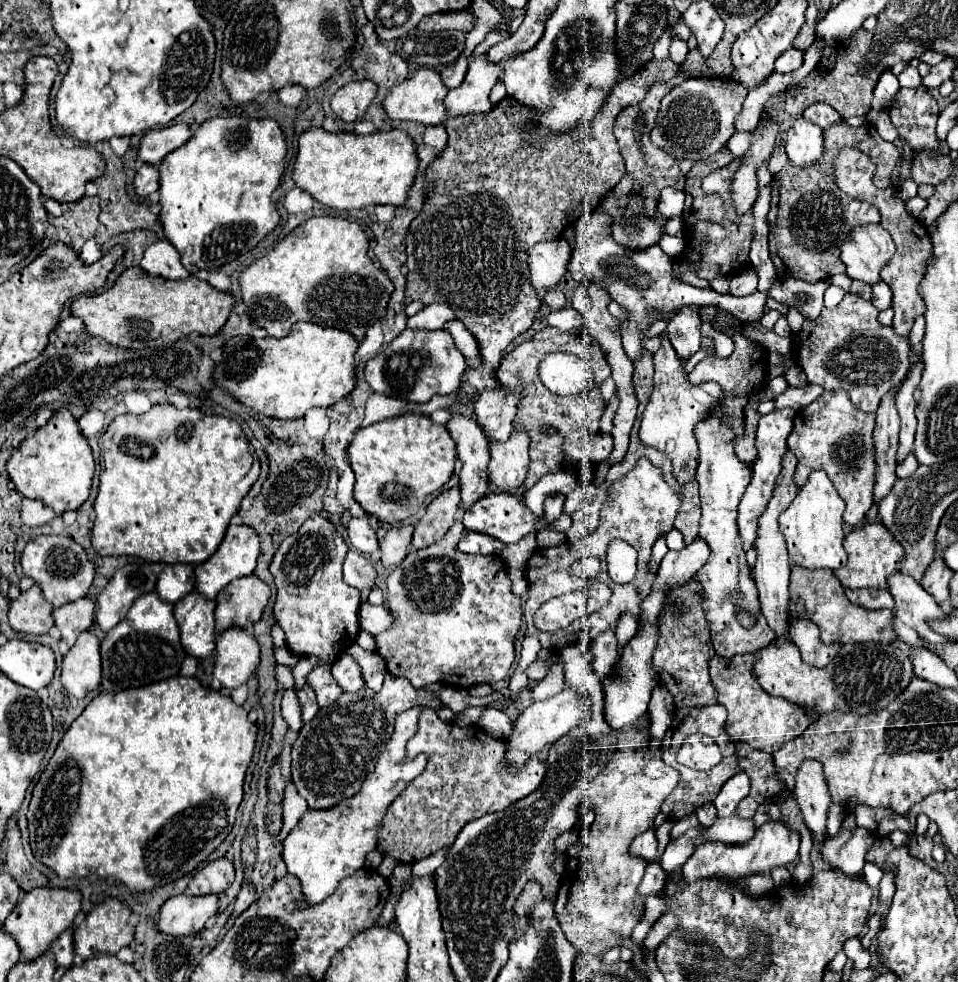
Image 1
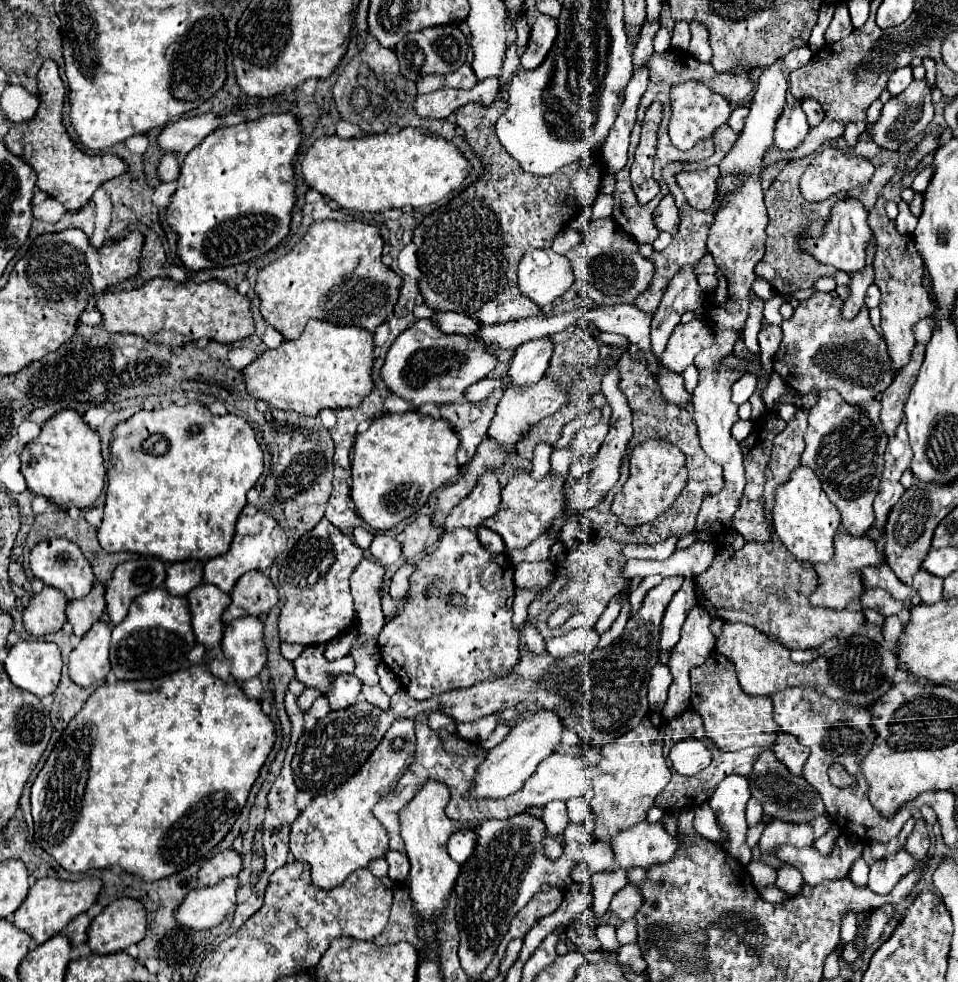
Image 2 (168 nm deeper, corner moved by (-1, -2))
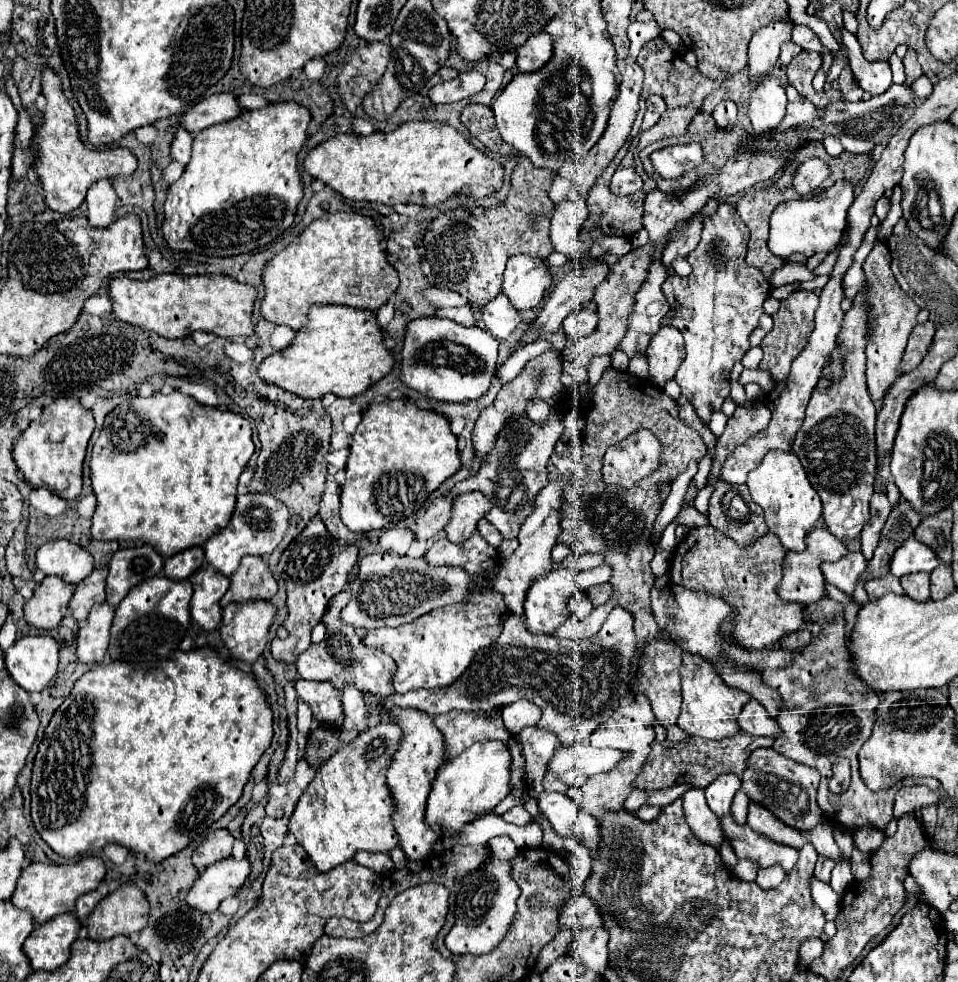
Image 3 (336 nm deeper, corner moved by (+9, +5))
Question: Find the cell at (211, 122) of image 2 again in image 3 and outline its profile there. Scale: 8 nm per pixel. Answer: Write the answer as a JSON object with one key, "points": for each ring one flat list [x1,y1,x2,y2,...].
{"points":[[213,94,179,116,179,126,191,134,197,134,199,130,205,130,217,122,227,122,239,116,239,112,241,110,233,94]]}

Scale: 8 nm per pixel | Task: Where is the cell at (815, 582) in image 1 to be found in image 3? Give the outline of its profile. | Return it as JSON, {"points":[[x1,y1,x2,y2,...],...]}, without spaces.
{"points":[[711,526,693,528,671,558,671,582,695,592,719,596,731,604,731,608,737,610,737,622,731,632,735,642,743,648,763,650,807,624,807,608,803,604,785,604,777,598,777,588,783,580,785,554,787,552,773,532,767,532,749,546,739,546]]}

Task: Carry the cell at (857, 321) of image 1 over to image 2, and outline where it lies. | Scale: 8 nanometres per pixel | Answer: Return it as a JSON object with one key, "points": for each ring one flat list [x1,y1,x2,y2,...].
{"points":[[815,293,811,299,805,299,795,309,793,317,781,323,783,329,783,341,773,357,773,371,781,375,781,379,797,393,809,393,811,389,835,389,847,403,857,405,863,403,869,397,877,397,883,393,893,379,889,355,885,341,879,337,879,333,873,329,869,321,867,307,859,311,859,315,851,321,841,319,839,315,839,299,833,299,829,293]]}

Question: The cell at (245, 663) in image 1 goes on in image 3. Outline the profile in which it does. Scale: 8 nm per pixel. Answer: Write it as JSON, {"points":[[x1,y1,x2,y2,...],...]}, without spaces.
{"points":[[265,600,253,604,227,604,221,620,221,642,233,660,255,664,267,644,275,608]]}

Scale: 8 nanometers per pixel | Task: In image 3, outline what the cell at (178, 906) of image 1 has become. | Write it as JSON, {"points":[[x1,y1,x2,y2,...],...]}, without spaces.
{"points":[[225,858,217,864,211,864,191,886,187,894,187,906,203,914,215,912,227,896,233,896,243,886,249,872,251,866,247,858]]}

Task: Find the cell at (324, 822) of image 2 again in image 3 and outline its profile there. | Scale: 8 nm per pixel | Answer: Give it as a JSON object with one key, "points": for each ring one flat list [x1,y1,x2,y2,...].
{"points":[[395,722,377,724,351,740,319,768,289,820,289,834,305,848,319,872,351,860,357,852,389,852,397,846,391,824,391,798,385,786,391,756,399,750,401,728]]}

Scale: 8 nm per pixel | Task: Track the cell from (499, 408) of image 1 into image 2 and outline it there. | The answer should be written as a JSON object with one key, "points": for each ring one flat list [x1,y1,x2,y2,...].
{"points":[[549,337,525,341,515,349,515,355,511,359,509,367,509,389,513,387,525,387,529,383,537,383,549,367,549,359,553,355,553,343]]}

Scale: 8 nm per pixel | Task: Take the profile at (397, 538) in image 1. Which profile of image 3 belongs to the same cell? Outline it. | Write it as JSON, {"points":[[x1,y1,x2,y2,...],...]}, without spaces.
{"points":[[439,498,433,500,425,512,421,512,421,516,415,520,415,538,417,540,427,540,433,534,437,534,439,530,443,530,443,526,449,522,449,508,451,508,451,498]]}

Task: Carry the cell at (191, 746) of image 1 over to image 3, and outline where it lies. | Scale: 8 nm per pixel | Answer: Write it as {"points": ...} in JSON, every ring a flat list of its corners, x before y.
{"points":[[193,648,189,652,177,650,171,658,161,660,157,666,133,666,127,662,99,664,97,668,83,674,65,702,53,714,45,738,39,744,39,752,33,762,31,776,31,820,39,836,63,858,77,858,87,852,101,850,107,844,119,844,133,854,143,854,149,862,157,864,167,856,187,848,199,834,203,834,215,820,219,820,239,798,245,782,261,754,269,748,273,740,273,714,267,706,265,694,259,690,257,682,227,662,223,662,211,648]]}

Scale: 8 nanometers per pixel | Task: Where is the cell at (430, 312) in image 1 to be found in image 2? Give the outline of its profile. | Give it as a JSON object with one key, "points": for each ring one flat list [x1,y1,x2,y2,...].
{"points":[[437,313,435,315,437,325,441,325,441,329,445,333,473,333,479,331,481,323,477,319,471,319,463,313]]}

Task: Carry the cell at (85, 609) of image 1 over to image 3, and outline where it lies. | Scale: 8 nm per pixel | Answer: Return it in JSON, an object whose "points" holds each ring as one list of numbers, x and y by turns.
{"points":[[95,568,91,576,87,576,87,580,75,584,69,610,77,622,83,622,95,604,105,602,105,576,107,576,107,568,99,568,99,570]]}

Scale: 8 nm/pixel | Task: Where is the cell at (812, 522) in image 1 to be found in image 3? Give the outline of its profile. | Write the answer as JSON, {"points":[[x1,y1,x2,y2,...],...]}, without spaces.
{"points":[[771,450,759,468,755,468,747,476,747,486,751,492,751,498,755,504,759,504,765,512,765,522,773,534,781,540,785,550,801,552,805,548,807,532,811,532,817,524,817,520,823,514,819,494,809,484,809,478,799,462,799,458,793,452,781,452]]}

